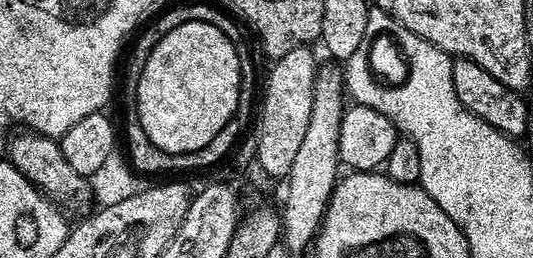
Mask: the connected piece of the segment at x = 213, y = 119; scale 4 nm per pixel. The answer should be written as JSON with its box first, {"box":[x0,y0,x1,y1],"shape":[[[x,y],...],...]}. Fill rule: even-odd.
{"box":[136,23,241,152],"shape":[[[181,23],[156,43],[144,63],[136,87],[140,125],[160,151],[198,152],[235,120],[241,88],[241,59],[228,36],[210,23]]]}

